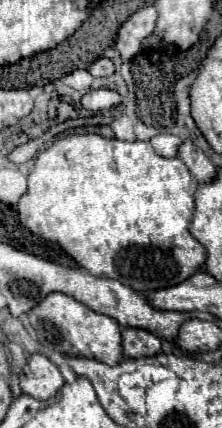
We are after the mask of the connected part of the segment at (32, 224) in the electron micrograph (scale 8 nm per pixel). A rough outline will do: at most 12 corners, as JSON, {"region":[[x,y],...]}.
{"region":[[146,142],[40,152],[20,222],[140,292],[206,260],[194,178]]}

